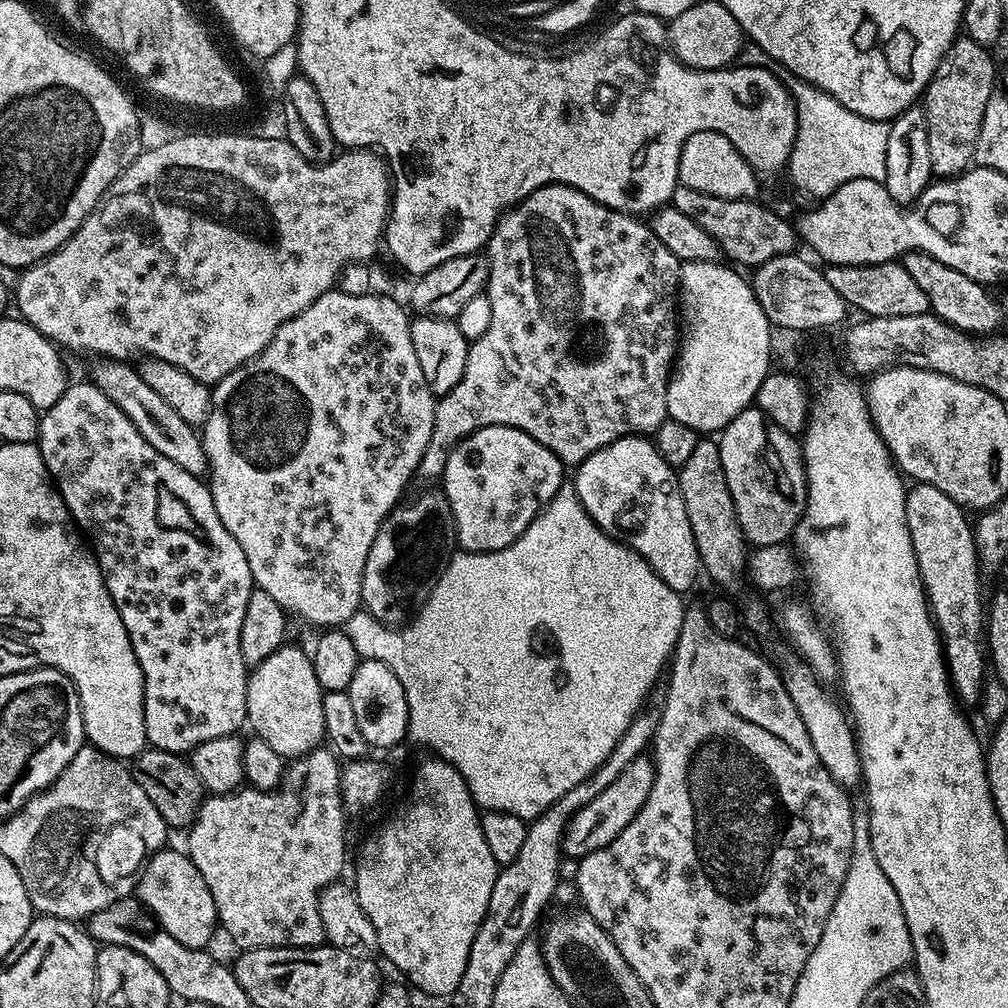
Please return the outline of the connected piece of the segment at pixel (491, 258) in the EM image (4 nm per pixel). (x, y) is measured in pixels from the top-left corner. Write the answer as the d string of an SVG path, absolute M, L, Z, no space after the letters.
M548 184L544 188L534 190L534 194L530 194L519 204L513 204L496 223L496 229L493 230L491 238L488 239L486 245L486 255L488 257L488 286L486 294L490 298L490 330L486 330L486 334L482 334L482 338L471 341L468 345L468 357L466 358L466 370L462 374L462 382L458 382L458 386L454 386L454 390L450 390L445 396L439 397L436 401L436 417L434 418L434 430L430 434L430 442L426 446L426 454L422 454L422 462L418 469L419 479L439 481L444 474L444 467L448 461L448 455L452 453L453 448L465 440L472 432L477 432L480 428L486 426L510 426L522 430L526 434L530 434L530 438L534 438L538 442L542 442L542 446L546 446L546 450L550 450L560 461L566 466L575 466L582 463L586 458L590 458L590 454L594 454L598 450L602 450L602 446L610 446L610 442L614 442L623 436L648 436L655 434L660 429L662 422L669 419L668 403L666 402L666 394L668 393L668 377L672 375L673 364L678 355L678 289L680 286L680 265L681 261L677 260L674 254L670 254L670 250L666 250L666 246L662 246L662 242L658 242L658 238L652 233L651 227L647 223L644 224L643 219L637 218L635 215L627 212L619 212L613 208L607 208L605 204L600 204L594 198L590 198L585 192L579 192L576 188L571 188L568 184Z

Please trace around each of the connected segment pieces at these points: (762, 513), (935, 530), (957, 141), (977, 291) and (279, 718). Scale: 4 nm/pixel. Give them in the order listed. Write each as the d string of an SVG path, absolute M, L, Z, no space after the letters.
M753 406L742 410L722 429L718 443L726 486L730 486L744 539L758 548L785 543L795 533L808 497L808 479L804 476L804 458L797 437L774 426L766 414Z
M923 482L917 483L912 487L907 489L904 497L904 501L906 502L906 526L910 526L910 542L914 542L914 558L918 558L918 574L922 578L922 586L924 587L926 598L928 599L928 609L932 612L932 618L936 622L936 628L940 631L940 639L944 645L944 663L948 665L948 679L952 685L953 693L961 705L975 705L977 701L979 701L980 694L984 691L986 683L986 675L984 676L984 668L986 672L986 644L982 639L982 633L986 628L986 618L982 613L982 600L980 604L980 586L978 582L980 580L979 576L982 576L982 574L976 559L976 543L972 537L974 528L970 520L964 517L964 515L966 515L965 509L961 507L961 505L956 504L954 498L942 494L942 490L938 490L932 484Z
M957 38L950 50L940 61L940 70L928 84L922 97L922 107L926 114L928 141L930 142L930 162L932 171L937 177L959 176L968 171L976 155L978 130L982 128L982 114L986 114L986 102L990 102L996 80L996 64L992 61L993 53L987 48L978 46L978 42L967 38Z
M906 252L902 257L902 263L903 275L912 283L922 286L922 294L926 294L933 309L948 308L946 319L950 326L982 337L987 337L999 329L996 327L1000 324L1000 310L996 306L995 298L988 293L991 291L985 285L966 278L966 274L938 262L938 258L925 252Z
M282 646L251 669L246 690L247 727L253 728L259 739L270 742L285 758L304 756L321 747L325 739L322 718L324 692L314 678L311 655L300 648Z

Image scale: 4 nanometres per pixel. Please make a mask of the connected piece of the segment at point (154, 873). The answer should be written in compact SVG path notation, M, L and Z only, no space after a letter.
M165 846L148 857L135 881L134 892L149 908L147 911L159 931L170 934L170 938L176 938L187 948L207 949L211 935L218 927L216 907L206 878L198 874L198 866L194 866L187 851L175 852L171 846Z

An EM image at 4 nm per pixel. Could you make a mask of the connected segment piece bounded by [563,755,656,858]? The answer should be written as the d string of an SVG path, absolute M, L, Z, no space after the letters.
M647 755L634 758L634 762L630 762L630 766L622 770L622 775L611 786L606 786L606 790L602 790L598 798L586 802L586 806L582 806L582 810L578 810L570 818L568 828L564 832L563 855L583 858L594 850L602 850L602 846L614 842L614 838L618 838L618 834L622 834L622 830L630 826L638 810L642 810L655 777L656 765Z

